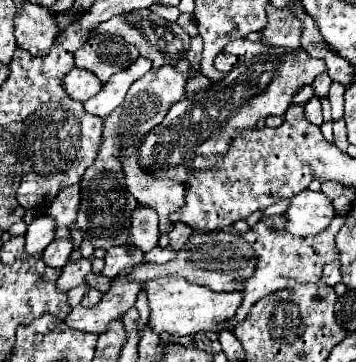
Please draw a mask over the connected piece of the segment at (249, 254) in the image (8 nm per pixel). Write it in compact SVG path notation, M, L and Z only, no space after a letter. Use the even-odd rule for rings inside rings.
M206 232L206 234L194 234L190 238L190 244L186 244L184 250L176 254L174 260L166 264L140 264L130 274L130 280L146 282L160 276L182 276L194 284L212 288L214 292L236 292L244 290L244 282L254 274L256 270L258 254L254 248L240 236L232 232Z

